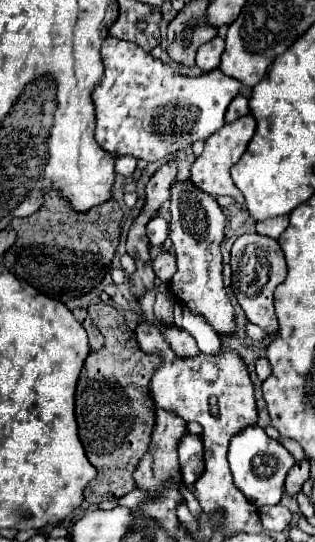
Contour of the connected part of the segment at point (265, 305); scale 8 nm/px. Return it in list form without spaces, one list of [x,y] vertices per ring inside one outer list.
[[[244,234],[232,246],[230,266],[232,266],[232,292],[238,304],[242,306],[246,318],[252,324],[260,326],[266,334],[274,336],[278,332],[278,320],[272,306],[272,294],[274,288],[282,284],[286,278],[286,262],[278,242],[262,234]]]

